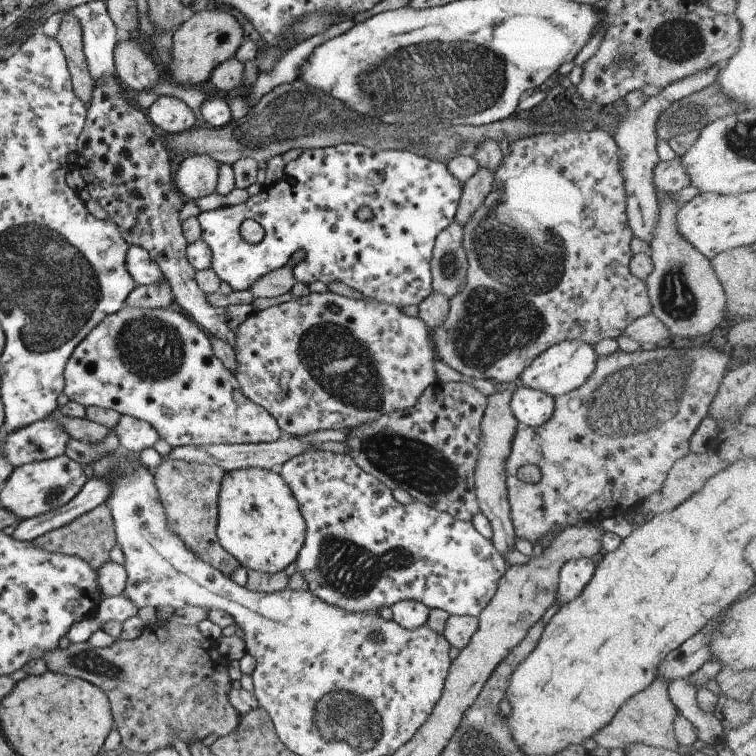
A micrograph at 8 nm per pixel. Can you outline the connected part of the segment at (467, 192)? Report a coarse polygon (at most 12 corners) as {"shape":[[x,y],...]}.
{"shape":[[478,166],[463,182],[455,214],[462,227],[491,200],[494,172]]}

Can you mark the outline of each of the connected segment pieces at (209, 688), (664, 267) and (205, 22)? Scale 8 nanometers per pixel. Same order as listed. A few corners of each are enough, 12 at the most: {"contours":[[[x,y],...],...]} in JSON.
{"contours":[[[150,636],[42,656],[109,698],[121,748],[150,755],[240,714],[215,641]],[[658,195],[645,280],[651,313],[678,343],[719,326],[727,296],[711,259]],[[217,6],[173,31],[167,70],[198,86],[246,37]]]}

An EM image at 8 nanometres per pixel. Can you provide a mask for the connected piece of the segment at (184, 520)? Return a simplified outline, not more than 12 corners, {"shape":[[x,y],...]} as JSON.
{"shape":[[162,462],[154,486],[168,528],[229,577],[241,565],[217,537],[227,472]]}

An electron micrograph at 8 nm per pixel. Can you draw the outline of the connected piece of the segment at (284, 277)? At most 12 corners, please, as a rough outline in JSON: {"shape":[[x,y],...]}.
{"shape":[[298,250],[285,266],[258,278],[250,288],[258,297],[280,296],[296,286]]}

